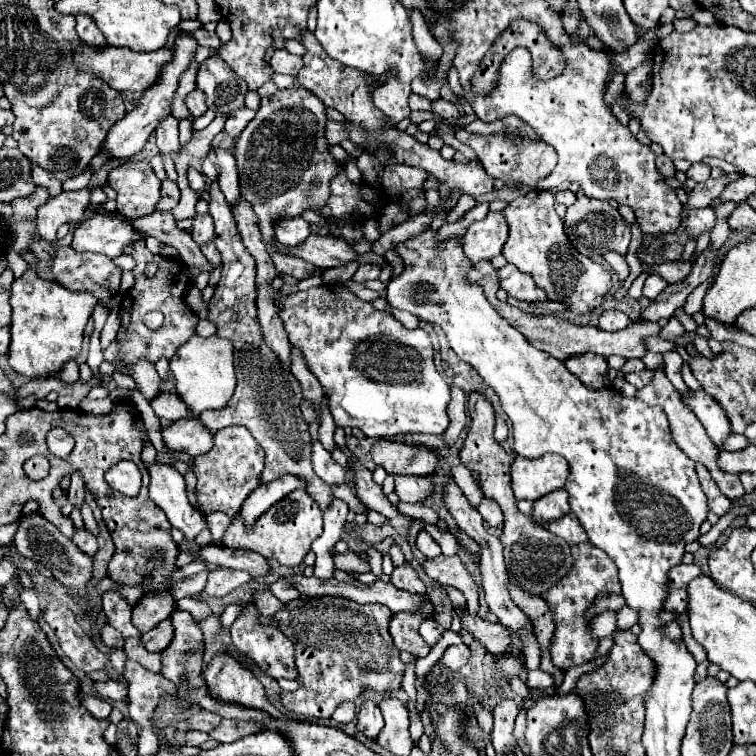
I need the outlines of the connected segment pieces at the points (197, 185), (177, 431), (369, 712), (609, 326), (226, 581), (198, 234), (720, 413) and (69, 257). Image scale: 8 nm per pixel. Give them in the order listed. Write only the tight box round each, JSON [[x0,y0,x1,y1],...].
[[187,167,206,197],[162,419,214,457],[358,699,384,739],[598,309,630,331],[194,567,250,601],[192,215,214,245],[682,391,732,449],[52,247,122,299]]

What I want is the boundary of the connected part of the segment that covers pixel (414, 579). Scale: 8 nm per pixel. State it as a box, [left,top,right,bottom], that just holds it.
[390,563,426,593]

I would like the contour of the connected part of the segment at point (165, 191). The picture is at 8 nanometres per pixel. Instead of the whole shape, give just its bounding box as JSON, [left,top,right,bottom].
[156,179,180,211]

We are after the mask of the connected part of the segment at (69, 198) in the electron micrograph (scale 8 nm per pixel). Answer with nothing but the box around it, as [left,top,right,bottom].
[38,189,90,241]

